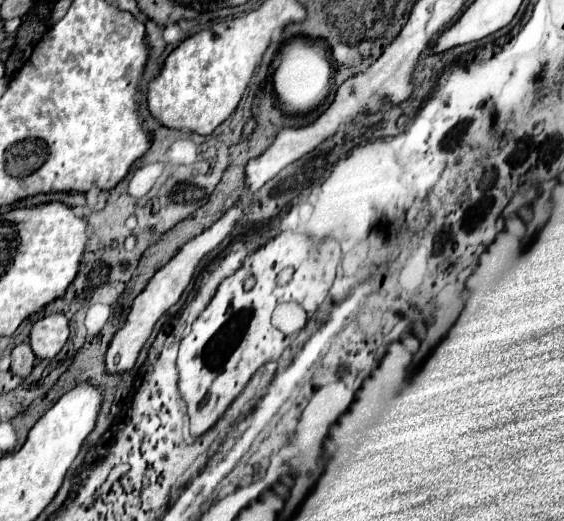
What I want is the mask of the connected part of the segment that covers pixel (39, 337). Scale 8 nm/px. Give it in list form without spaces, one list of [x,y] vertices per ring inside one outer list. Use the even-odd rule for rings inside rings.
[[[63,314],[39,318],[31,328],[31,346],[37,358],[55,358],[69,338],[69,324]]]

